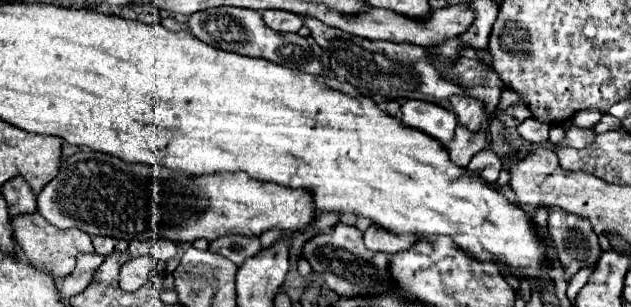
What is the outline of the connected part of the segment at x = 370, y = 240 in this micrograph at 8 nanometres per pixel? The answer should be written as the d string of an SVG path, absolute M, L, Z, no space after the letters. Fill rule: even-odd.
M372 224L364 232L364 244L372 252L396 254L402 250L408 250L416 240L418 240L418 236L392 236L392 232L384 232L384 228L376 228L376 224Z

